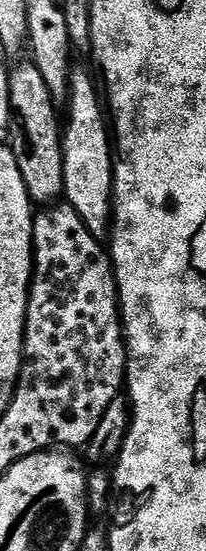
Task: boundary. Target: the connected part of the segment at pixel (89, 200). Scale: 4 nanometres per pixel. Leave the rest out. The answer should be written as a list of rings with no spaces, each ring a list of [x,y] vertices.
[[[81,70],[72,71],[67,105],[69,105],[69,119],[64,119],[61,135],[65,185],[63,198],[72,206],[79,220],[83,220],[89,231],[101,240],[108,235],[113,217],[115,146],[111,141],[111,130],[107,125],[107,114],[103,109],[102,99],[101,102],[97,99],[97,90],[93,87],[92,80]]]

